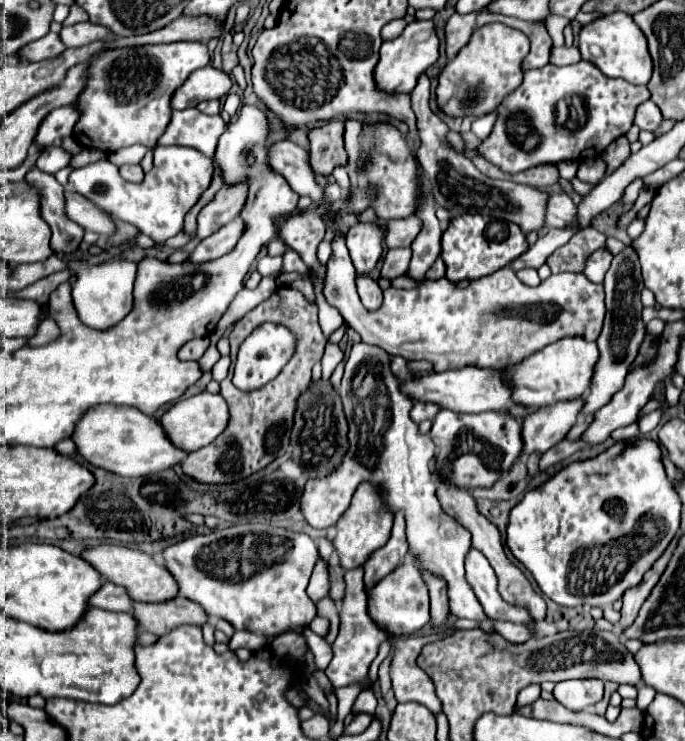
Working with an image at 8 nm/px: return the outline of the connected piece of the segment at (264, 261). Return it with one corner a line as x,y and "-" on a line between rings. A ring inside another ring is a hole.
277,256
277,258
261,258
259,264
257,264
257,272
261,276
269,276
269,274
275,274
281,270
281,264
283,264
283,258

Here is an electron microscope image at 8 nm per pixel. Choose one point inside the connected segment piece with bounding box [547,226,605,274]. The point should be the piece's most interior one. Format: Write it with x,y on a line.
571,258

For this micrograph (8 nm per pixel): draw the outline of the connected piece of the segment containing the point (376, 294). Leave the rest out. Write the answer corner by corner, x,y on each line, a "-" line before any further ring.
369,276
357,278
357,292
367,310
377,310
383,304
383,290
379,288
377,280
373,280

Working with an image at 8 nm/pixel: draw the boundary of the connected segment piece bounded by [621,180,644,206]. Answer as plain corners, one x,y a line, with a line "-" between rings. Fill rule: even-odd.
635,180
635,182
632,182
626,189
624,192
624,196
623,198
621,198
621,204
623,204
623,206
625,206
625,204
633,204
639,193
641,188
644,186
644,182
643,180

